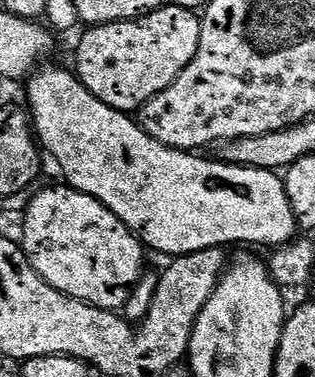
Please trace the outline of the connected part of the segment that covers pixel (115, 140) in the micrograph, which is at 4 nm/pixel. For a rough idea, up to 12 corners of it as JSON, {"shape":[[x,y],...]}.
{"shape":[[73,71],[41,147],[166,258],[299,235],[278,172],[156,142]]}

